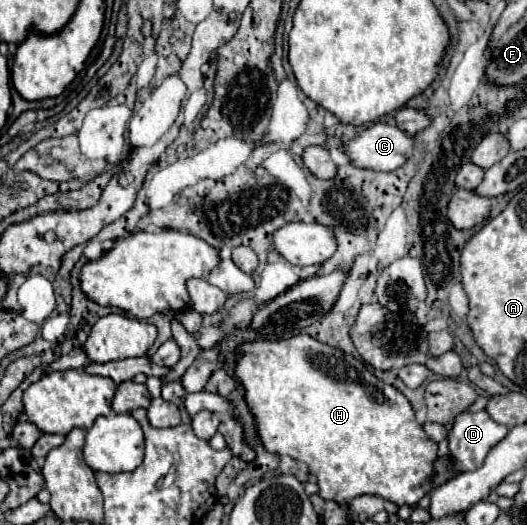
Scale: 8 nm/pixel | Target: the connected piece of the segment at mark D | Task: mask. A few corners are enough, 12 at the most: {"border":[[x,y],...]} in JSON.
{"border":[[463,411],[449,431],[455,471],[473,471],[505,435],[489,413]]}

